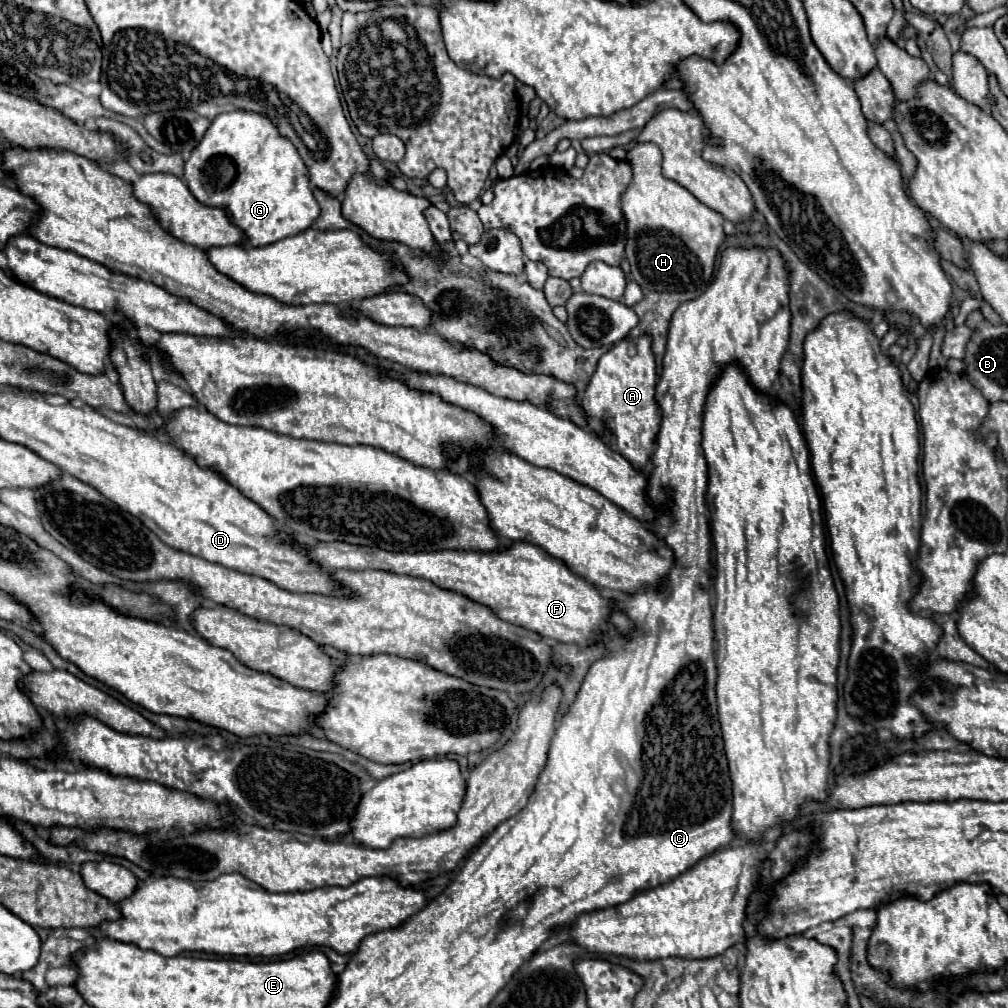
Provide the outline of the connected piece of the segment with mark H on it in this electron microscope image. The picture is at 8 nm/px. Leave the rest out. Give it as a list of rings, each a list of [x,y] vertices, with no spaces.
[[[632,144],[626,162],[632,168],[632,182],[622,192],[622,214],[626,220],[626,258],[630,262],[630,276],[632,280],[644,290],[658,290],[658,292],[682,292],[682,290],[698,290],[710,284],[714,272],[714,260],[718,246],[724,240],[722,230],[722,214],[710,210],[708,206],[700,204],[684,186],[672,182],[662,176],[662,152],[656,144]]]

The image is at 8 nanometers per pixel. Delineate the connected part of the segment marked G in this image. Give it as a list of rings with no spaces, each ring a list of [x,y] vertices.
[[[232,110],[226,114],[218,114],[210,128],[206,130],[200,144],[192,150],[186,166],[184,180],[190,192],[206,206],[216,206],[228,210],[232,222],[244,230],[248,246],[268,246],[282,238],[304,232],[318,218],[320,206],[310,188],[308,168],[304,166],[298,150],[290,140],[286,140],[276,124],[258,112],[248,110]]]

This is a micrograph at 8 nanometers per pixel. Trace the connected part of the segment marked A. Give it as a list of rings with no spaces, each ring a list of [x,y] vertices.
[[[640,334],[638,338],[624,338],[616,342],[600,360],[596,366],[594,376],[590,378],[590,384],[582,396],[582,408],[588,412],[588,424],[594,432],[602,432],[602,426],[608,428],[614,438],[618,452],[630,460],[636,468],[644,468],[644,462],[648,456],[654,452],[654,440],[660,430],[660,406],[656,402],[656,362],[654,362],[654,352],[652,352],[652,336],[650,334]]]

